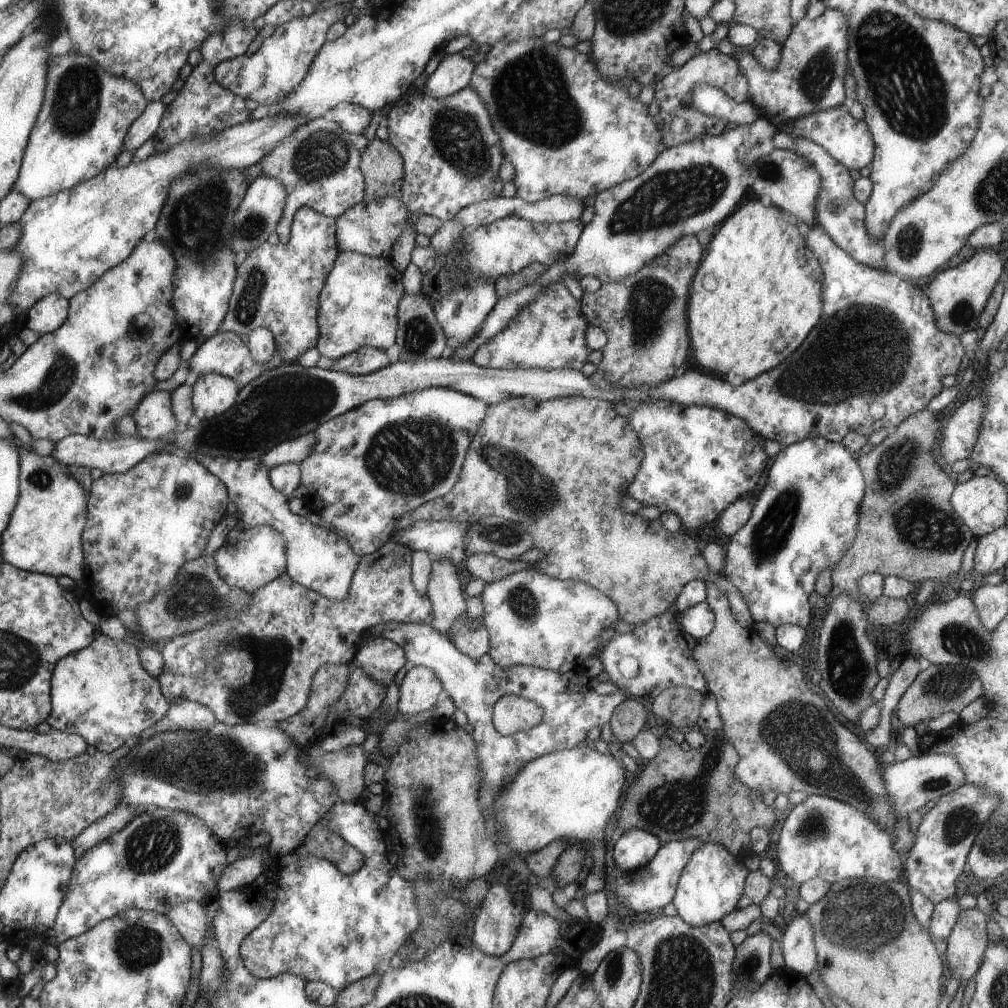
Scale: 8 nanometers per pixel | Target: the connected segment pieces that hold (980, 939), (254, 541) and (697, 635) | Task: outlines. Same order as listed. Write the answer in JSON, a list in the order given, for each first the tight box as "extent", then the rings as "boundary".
[{"extent":[944,907,988,985],"boundary":[[[977,907],[961,910],[944,954],[950,975],[959,983],[966,985],[977,976],[988,940],[987,916]]]},{"extent":[214,520,286,593],"boundary":[[[239,520],[229,530],[224,545],[215,552],[214,562],[218,574],[228,586],[250,593],[286,573],[286,556],[286,540],[280,532],[266,524],[248,526]]]},{"extent":[681,601,716,641],"boundary":[[[705,601],[686,608],[681,613],[681,628],[692,636],[696,641],[702,640],[713,633],[714,626],[716,625],[716,615],[714,611]]]}]

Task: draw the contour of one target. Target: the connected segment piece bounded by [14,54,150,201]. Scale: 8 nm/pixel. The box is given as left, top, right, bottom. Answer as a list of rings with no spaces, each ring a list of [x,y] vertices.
[[[82,54],[52,55],[48,71],[45,101],[14,186],[31,201],[70,190],[114,166],[129,130],[150,102],[138,84],[108,74],[94,59]]]

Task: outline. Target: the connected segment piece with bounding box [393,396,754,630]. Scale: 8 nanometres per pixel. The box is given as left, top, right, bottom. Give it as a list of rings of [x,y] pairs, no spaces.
[[[568,396],[567,398],[558,398],[551,400],[537,400],[530,398],[510,398],[510,400],[502,400],[498,404],[489,404],[488,410],[486,410],[486,417],[482,420],[482,425],[478,428],[478,432],[473,435],[470,440],[469,453],[466,454],[464,469],[461,471],[461,478],[458,478],[458,483],[450,490],[449,494],[436,498],[434,501],[426,502],[422,506],[418,506],[416,510],[410,510],[406,512],[397,523],[397,529],[393,531],[400,532],[412,524],[422,521],[440,521],[440,520],[462,520],[470,519],[473,521],[482,517],[496,516],[504,518],[514,524],[520,524],[524,526],[526,530],[534,536],[535,545],[534,548],[538,548],[544,558],[538,560],[534,564],[534,569],[542,574],[550,576],[550,578],[556,578],[557,580],[582,582],[593,587],[595,590],[601,591],[606,595],[606,598],[610,598],[614,604],[618,607],[618,614],[620,614],[621,620],[626,624],[634,624],[638,628],[643,625],[646,620],[651,620],[654,616],[659,616],[662,612],[666,612],[668,608],[674,607],[677,602],[677,598],[681,595],[682,590],[686,585],[694,580],[702,581],[704,584],[708,582],[714,582],[728,598],[729,608],[734,616],[734,619],[742,628],[753,630],[753,618],[752,612],[749,611],[749,606],[742,596],[741,591],[730,580],[724,578],[723,574],[712,574],[706,560],[702,557],[702,548],[705,543],[699,540],[698,536],[694,533],[686,532],[684,530],[677,532],[669,532],[663,526],[660,520],[644,520],[642,516],[638,514],[626,514],[622,508],[620,508],[620,501],[623,499],[622,494],[626,492],[628,484],[634,480],[634,474],[638,472],[638,468],[642,465],[644,460],[644,447],[641,440],[638,438],[637,432],[633,430],[633,427],[628,424],[626,418],[622,418],[620,414],[614,411],[612,403],[605,402],[604,400],[597,400],[592,398],[583,398],[582,396]]]

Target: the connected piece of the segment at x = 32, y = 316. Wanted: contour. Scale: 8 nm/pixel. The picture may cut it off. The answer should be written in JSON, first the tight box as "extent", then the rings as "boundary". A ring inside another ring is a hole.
{"extent":[24,293,69,335],"boundary":[[[56,293],[48,294],[26,312],[24,325],[40,335],[50,334],[65,325],[69,315],[69,300]]]}

